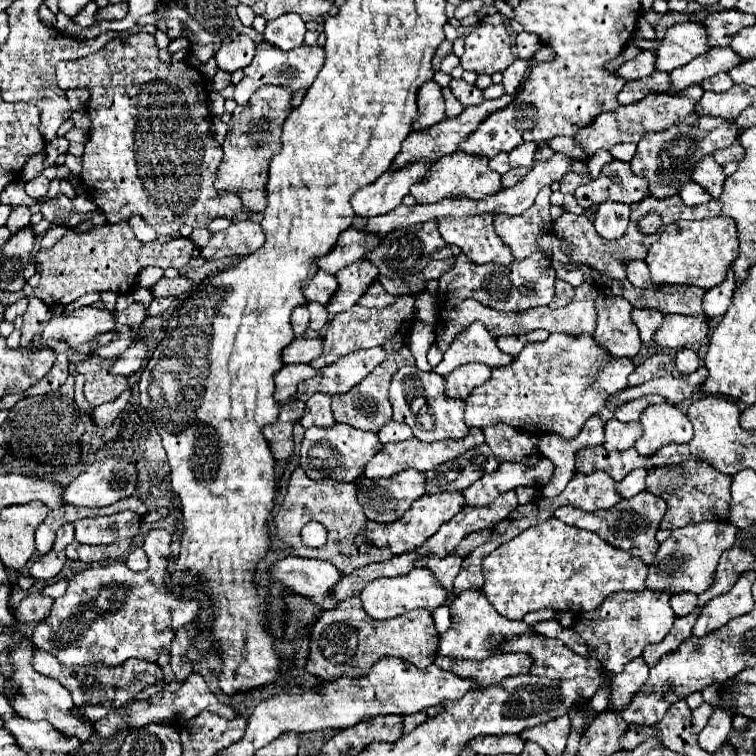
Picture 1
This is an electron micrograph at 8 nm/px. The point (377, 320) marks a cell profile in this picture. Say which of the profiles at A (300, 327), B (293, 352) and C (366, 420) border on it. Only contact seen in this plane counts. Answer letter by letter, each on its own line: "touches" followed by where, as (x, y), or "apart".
A: apart
B: touches (321, 352)
C: touches (393, 340)

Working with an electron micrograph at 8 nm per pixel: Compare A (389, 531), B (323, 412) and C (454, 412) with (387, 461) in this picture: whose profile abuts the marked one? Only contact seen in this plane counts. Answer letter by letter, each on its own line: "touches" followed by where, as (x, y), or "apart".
A: apart
B: apart
C: touches (441, 439)

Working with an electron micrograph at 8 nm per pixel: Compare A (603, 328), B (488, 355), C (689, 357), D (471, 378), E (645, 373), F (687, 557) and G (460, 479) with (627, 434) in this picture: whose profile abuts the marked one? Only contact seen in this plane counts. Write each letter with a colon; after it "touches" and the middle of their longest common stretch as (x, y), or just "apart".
A: apart
B: apart
C: apart
D: apart
E: apart
F: apart
G: apart

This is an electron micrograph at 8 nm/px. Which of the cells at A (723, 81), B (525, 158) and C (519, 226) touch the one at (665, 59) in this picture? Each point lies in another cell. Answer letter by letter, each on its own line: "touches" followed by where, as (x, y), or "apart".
A: apart
B: apart
C: apart

